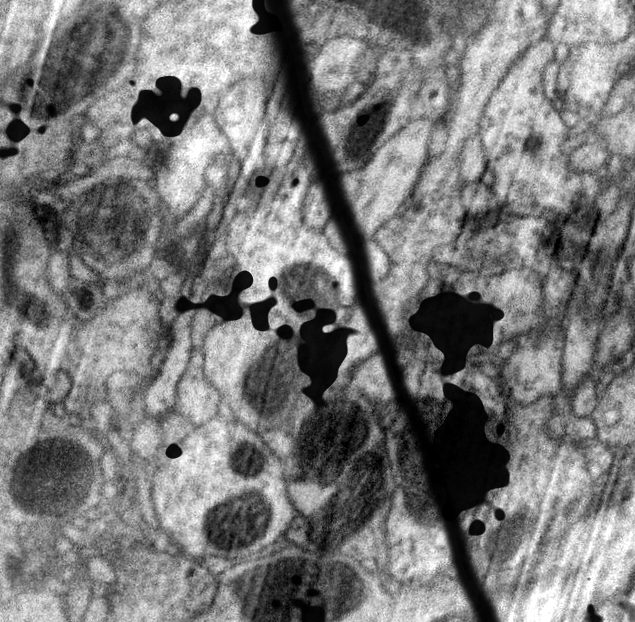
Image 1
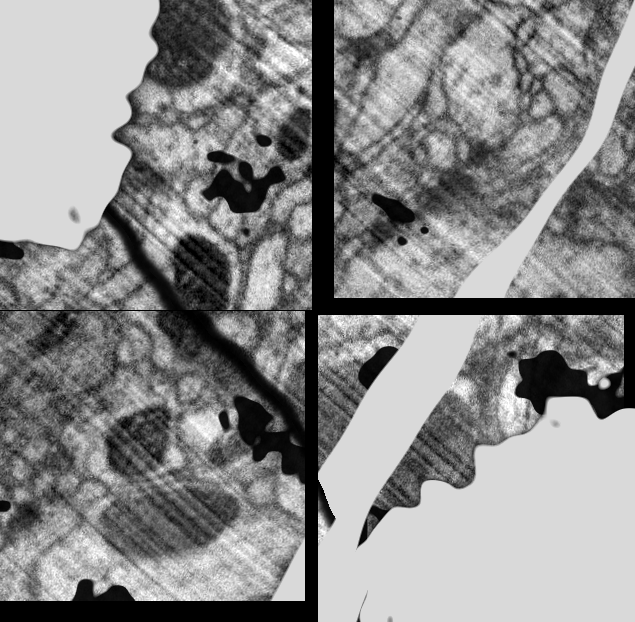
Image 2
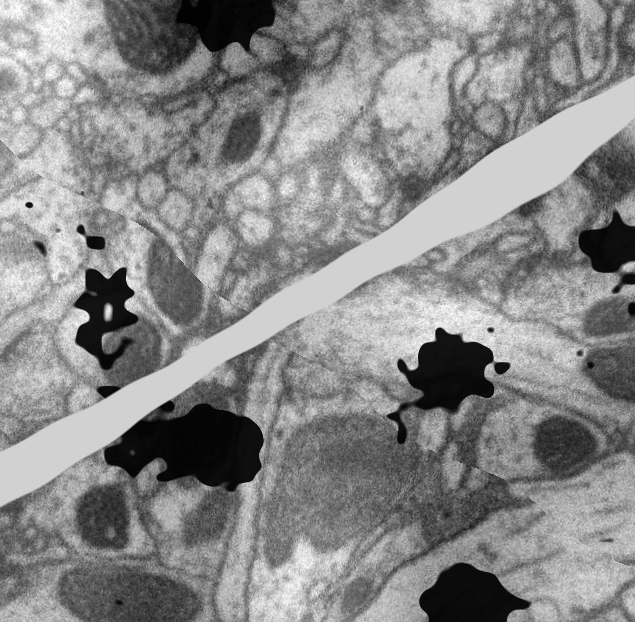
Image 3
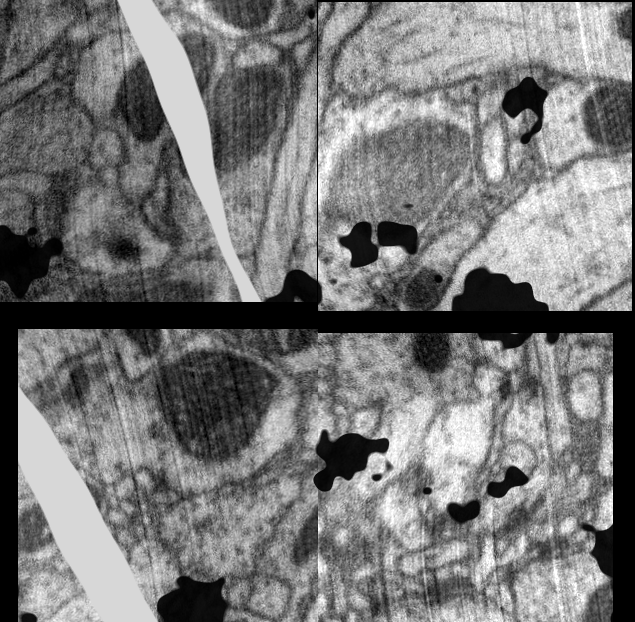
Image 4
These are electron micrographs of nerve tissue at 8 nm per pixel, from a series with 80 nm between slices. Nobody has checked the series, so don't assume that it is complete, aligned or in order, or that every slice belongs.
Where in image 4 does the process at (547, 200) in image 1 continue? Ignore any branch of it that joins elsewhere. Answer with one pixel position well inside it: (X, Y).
(460, 443)

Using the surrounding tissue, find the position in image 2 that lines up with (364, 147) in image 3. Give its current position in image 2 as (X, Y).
(436, 116)

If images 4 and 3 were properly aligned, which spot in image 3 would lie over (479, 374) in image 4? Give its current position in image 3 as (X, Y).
(445, 30)

